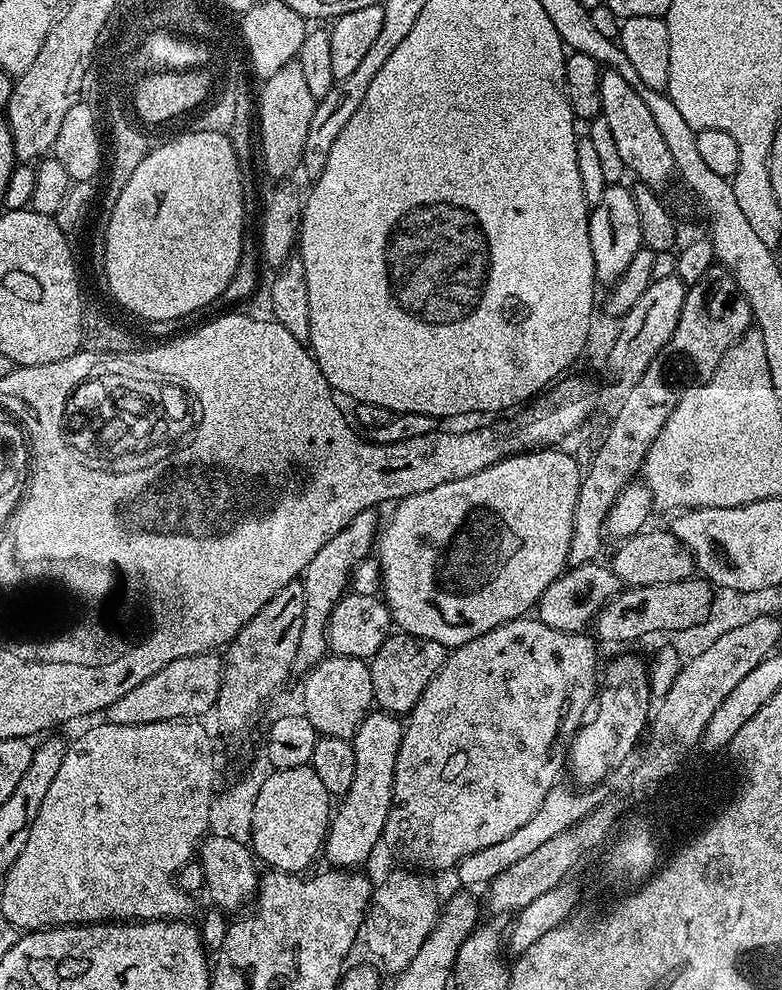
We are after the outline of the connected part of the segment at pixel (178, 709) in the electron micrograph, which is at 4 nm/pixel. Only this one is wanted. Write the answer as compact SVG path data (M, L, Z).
M202 652L199 656L179 656L174 662L162 666L146 682L138 682L130 694L122 694L118 702L106 709L109 724L122 726L142 726L167 720L196 720L203 712L211 713L216 707L218 690L222 686L224 670L222 660L212 652Z

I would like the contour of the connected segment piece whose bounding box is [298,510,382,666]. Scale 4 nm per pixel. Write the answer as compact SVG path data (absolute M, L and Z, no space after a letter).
M369 510L350 518L350 522L306 566L302 573L302 583L306 590L306 614L302 622L302 639L298 642L300 651L298 660L301 665L313 666L329 655L328 619L336 603L349 591L352 572L360 560L367 560L373 555L378 533L382 528L382 520L376 517L375 511Z

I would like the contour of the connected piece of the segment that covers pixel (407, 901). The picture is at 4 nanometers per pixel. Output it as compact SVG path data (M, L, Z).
M398 867L400 868L388 873L381 883L379 881L375 885L364 927L364 939L367 940L369 950L382 964L381 969L388 970L391 974L403 972L413 961L426 938L432 933L442 907L438 888L429 873Z

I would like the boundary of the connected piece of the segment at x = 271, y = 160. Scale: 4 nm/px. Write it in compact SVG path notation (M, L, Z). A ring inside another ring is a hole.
M296 63L282 66L278 74L263 81L264 89L258 94L258 148L264 151L264 168L272 176L288 176L302 164L302 150L306 146L306 133L310 118L314 118L317 100Z

